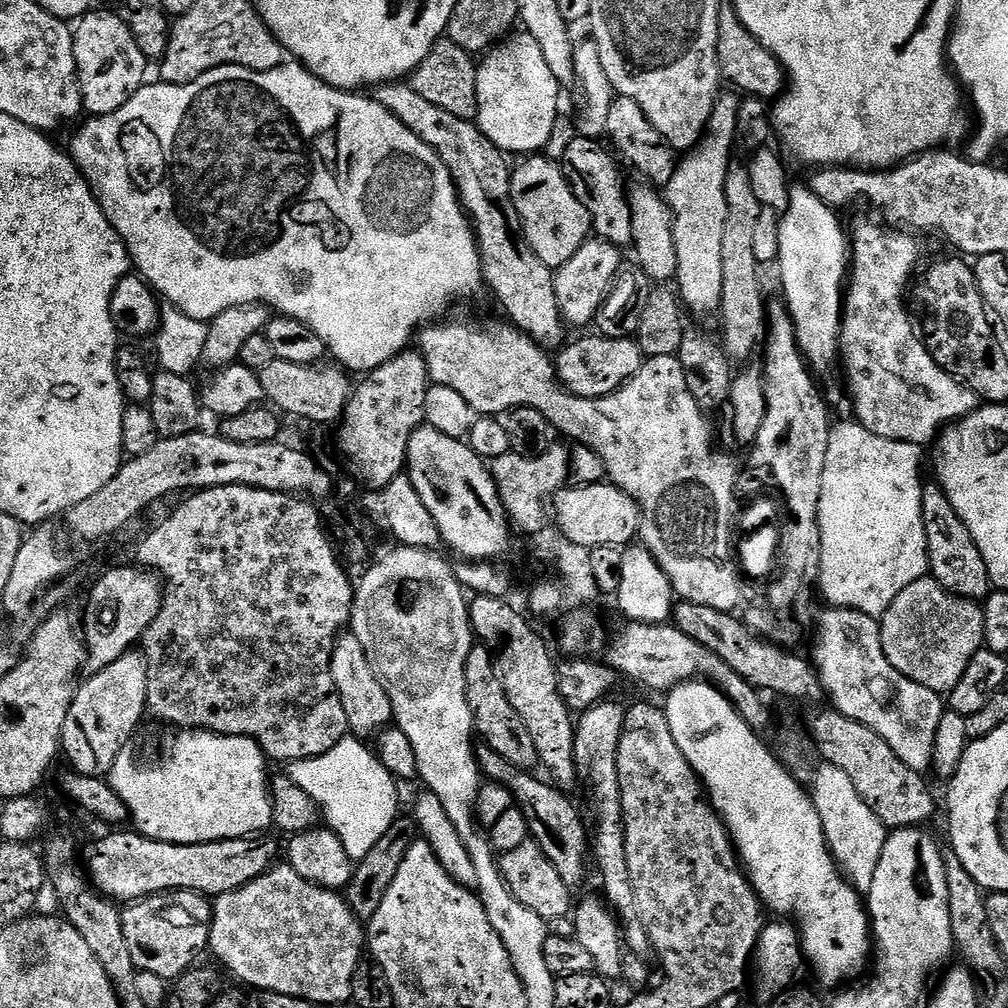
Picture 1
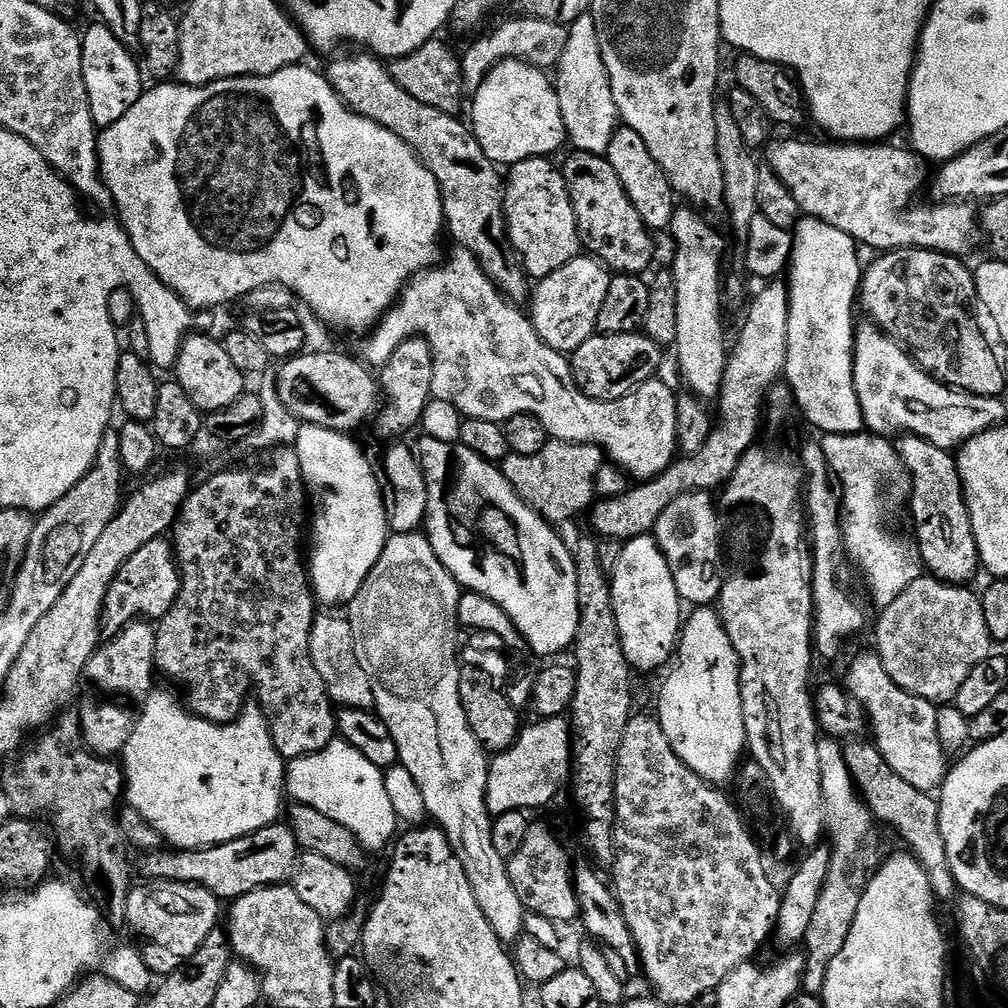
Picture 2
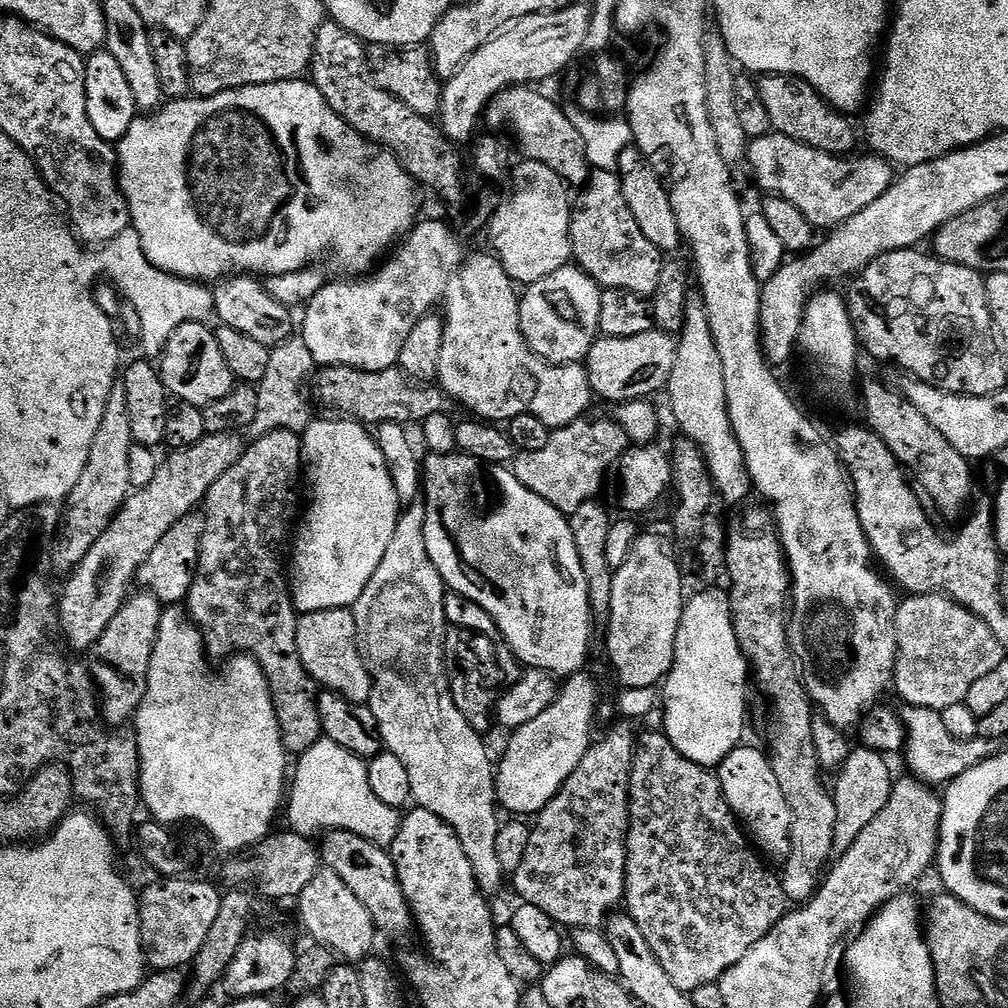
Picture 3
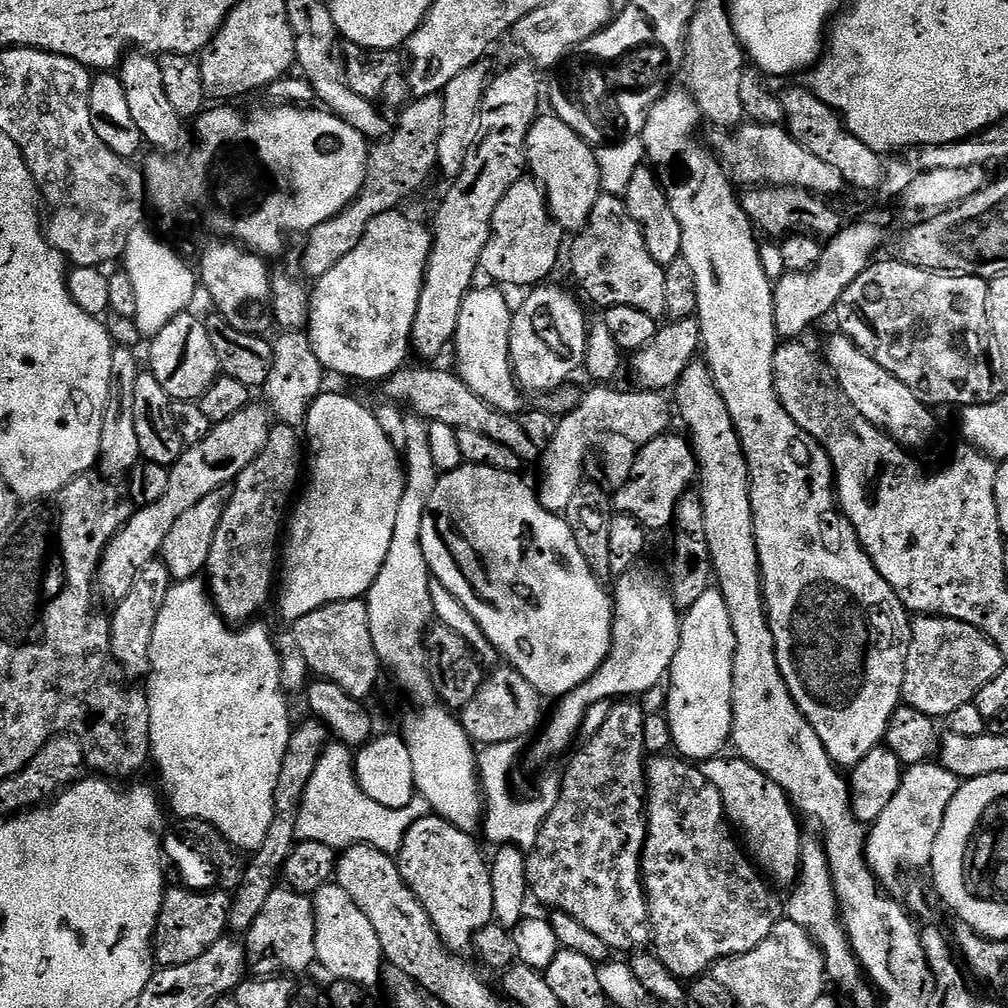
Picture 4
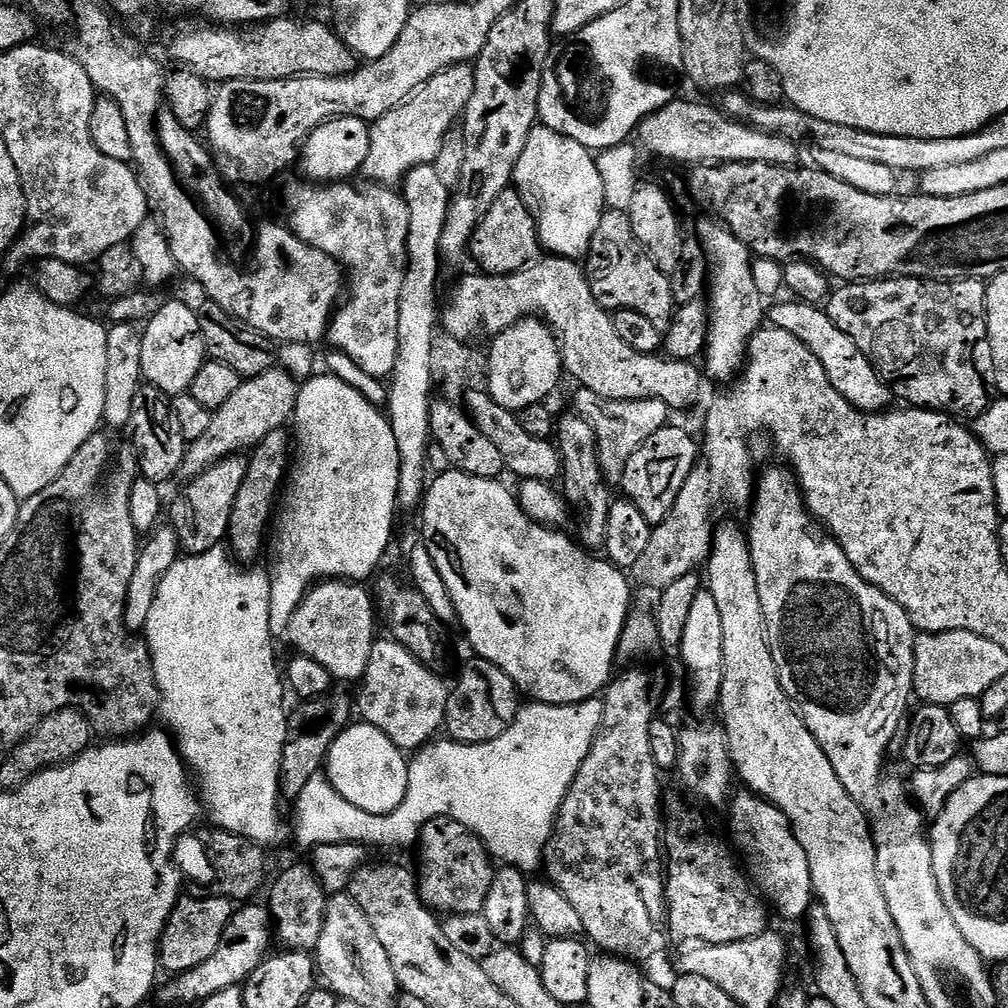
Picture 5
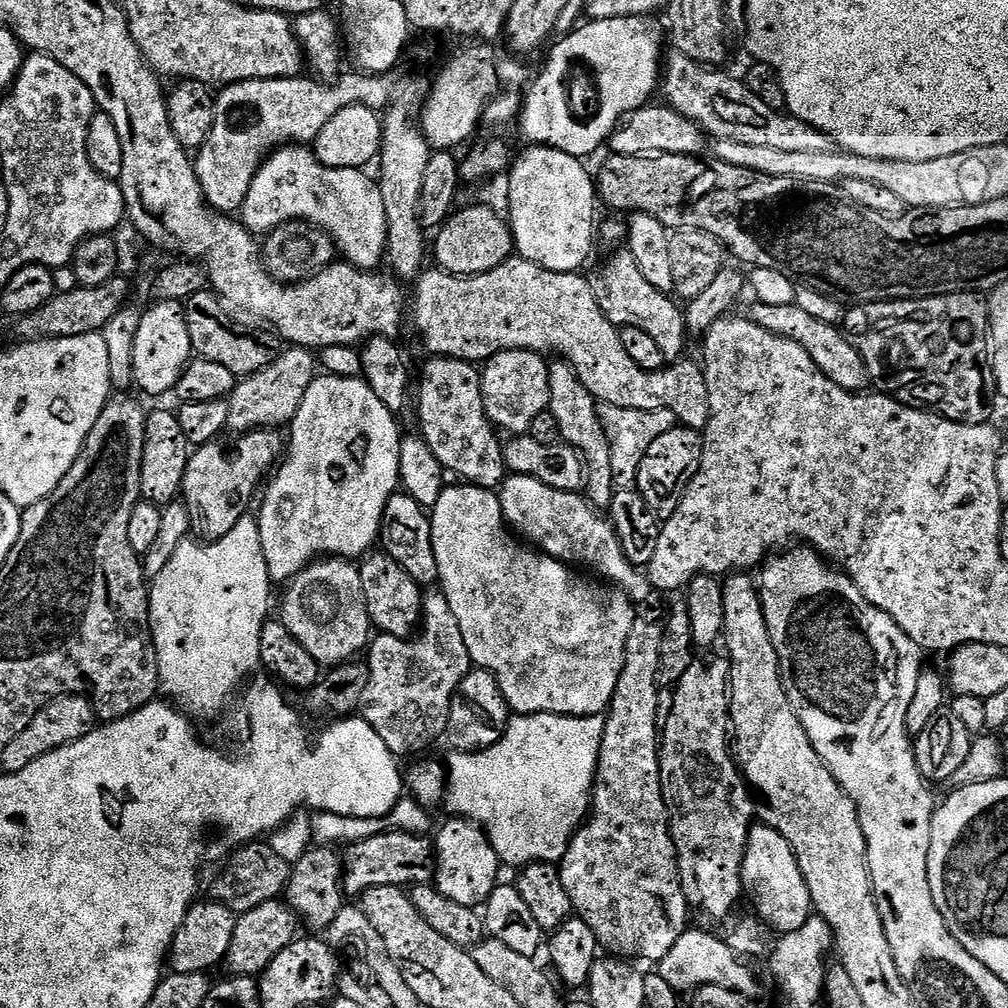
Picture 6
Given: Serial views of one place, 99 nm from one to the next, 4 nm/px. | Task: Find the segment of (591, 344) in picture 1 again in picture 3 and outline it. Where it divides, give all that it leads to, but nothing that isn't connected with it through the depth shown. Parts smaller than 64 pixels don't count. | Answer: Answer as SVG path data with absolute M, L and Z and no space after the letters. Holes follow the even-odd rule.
M653 330L646 334L634 334L634 338L610 338L600 336L593 342L586 357L586 375L592 387L593 397L609 400L612 406L619 406L628 400L642 400L655 397L655 392L663 393L668 386L668 379L674 370L676 361L677 337L670 332Z

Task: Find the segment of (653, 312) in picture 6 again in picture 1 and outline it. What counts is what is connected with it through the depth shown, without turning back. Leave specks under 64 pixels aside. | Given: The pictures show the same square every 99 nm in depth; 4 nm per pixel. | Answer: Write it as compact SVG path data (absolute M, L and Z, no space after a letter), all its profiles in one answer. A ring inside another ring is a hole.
M579 134L574 137L562 161L564 177L570 182L578 202L582 202L582 206L586 208L586 214L590 216L592 223L592 232L606 243L624 250L633 243L628 192L624 188L623 178L620 177L621 165L617 157L600 144L602 143L599 139L588 139Z

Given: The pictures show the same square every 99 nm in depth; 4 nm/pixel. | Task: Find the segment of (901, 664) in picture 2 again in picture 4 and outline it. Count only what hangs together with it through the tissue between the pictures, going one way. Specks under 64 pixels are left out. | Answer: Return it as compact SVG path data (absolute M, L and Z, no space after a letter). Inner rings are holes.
M917 615L912 620L910 654L906 658L906 674L902 682L903 703L909 704L914 710L922 710L922 714L927 716L947 718L954 714L954 710L958 710L958 706L973 703L978 690L982 690L982 686L986 686L986 682L990 682L990 678L994 678L994 674L998 674L1005 666L1006 657L1000 653L999 646L974 626L945 616Z

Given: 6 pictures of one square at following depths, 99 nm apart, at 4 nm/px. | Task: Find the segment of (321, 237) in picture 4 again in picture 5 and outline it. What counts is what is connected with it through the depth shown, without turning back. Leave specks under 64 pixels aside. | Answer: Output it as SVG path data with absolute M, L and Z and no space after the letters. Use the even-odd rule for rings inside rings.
M471 63L456 64L430 78L404 104L390 114L371 121L370 146L362 169L365 181L376 186L400 186L416 167L435 165L444 148L444 139L461 123L476 86L476 70Z

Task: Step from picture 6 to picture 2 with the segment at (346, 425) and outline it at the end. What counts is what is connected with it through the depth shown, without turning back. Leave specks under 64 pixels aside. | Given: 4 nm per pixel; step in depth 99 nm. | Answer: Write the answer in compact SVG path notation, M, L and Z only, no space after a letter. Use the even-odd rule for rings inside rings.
M304 424L300 429L298 438L294 445L296 453L298 454L298 462L302 470L302 478L304 479L304 487L306 495L310 501L310 536L312 532L312 557L309 555L306 560L306 567L309 577L312 582L312 591L319 603L324 604L340 604L340 606L347 605L348 601L358 594L358 590L362 586L362 582L366 582L366 578L370 574L370 570L374 570L374 566L380 560L382 550L386 546L386 542L390 539L390 512L386 507L386 496L380 493L380 484L382 488L382 480L376 472L372 469L372 464L368 461L368 456L359 448L358 445L352 441L353 437L347 432L335 432L329 428L322 426L314 426L313 424Z

